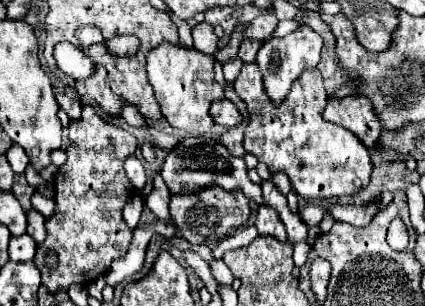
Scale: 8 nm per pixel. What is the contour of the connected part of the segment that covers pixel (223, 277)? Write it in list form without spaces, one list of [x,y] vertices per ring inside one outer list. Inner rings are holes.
[[[212,260],[210,262],[210,270],[212,270],[212,276],[214,276],[214,280],[218,284],[222,284],[222,286],[230,286],[232,284],[234,276],[232,276],[230,268],[222,260]]]

